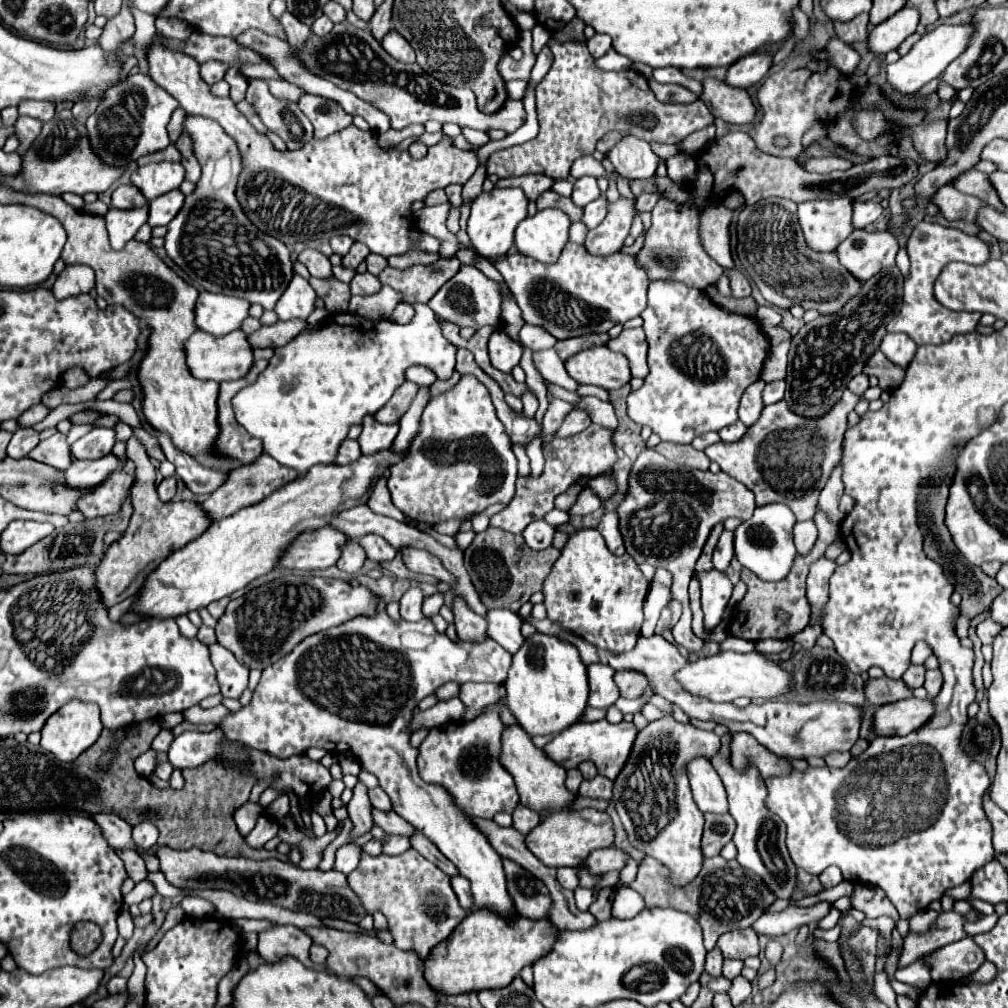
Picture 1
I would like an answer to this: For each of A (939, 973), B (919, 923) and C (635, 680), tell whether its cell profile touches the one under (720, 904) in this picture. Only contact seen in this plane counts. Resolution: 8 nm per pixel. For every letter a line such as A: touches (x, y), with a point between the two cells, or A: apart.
A: apart
B: apart
C: apart

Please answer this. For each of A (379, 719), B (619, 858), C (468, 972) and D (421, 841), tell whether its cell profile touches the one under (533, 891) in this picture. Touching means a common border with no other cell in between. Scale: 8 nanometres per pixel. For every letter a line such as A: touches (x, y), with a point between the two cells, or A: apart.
A: touches (508, 890)
B: apart
C: touches (533, 919)
D: apart

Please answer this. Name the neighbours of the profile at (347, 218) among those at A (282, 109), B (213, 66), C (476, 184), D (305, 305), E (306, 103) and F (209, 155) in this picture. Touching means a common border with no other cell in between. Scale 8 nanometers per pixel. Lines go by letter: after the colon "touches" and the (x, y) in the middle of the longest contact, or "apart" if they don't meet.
A: touches (300, 147)
B: touches (202, 78)
C: touches (471, 175)
D: apart
E: touches (333, 133)
F: touches (237, 178)

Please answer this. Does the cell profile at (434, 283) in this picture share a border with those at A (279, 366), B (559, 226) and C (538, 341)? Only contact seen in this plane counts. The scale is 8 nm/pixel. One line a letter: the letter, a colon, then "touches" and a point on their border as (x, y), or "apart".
A: touches (420, 303)
B: apart
C: apart

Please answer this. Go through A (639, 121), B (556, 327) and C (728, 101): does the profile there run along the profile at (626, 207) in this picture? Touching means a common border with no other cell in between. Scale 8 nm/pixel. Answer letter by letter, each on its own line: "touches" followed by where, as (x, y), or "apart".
A: apart
B: touches (598, 255)
C: apart

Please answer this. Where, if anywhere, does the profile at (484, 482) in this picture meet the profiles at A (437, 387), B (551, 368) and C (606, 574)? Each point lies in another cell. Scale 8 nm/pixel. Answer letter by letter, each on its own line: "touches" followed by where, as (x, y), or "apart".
A: touches (450, 388)
B: apart
C: apart

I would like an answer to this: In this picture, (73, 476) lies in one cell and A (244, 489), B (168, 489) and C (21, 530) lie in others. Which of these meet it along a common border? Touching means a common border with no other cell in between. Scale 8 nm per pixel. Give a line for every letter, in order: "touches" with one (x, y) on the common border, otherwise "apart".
A: apart
B: apart
C: apart

